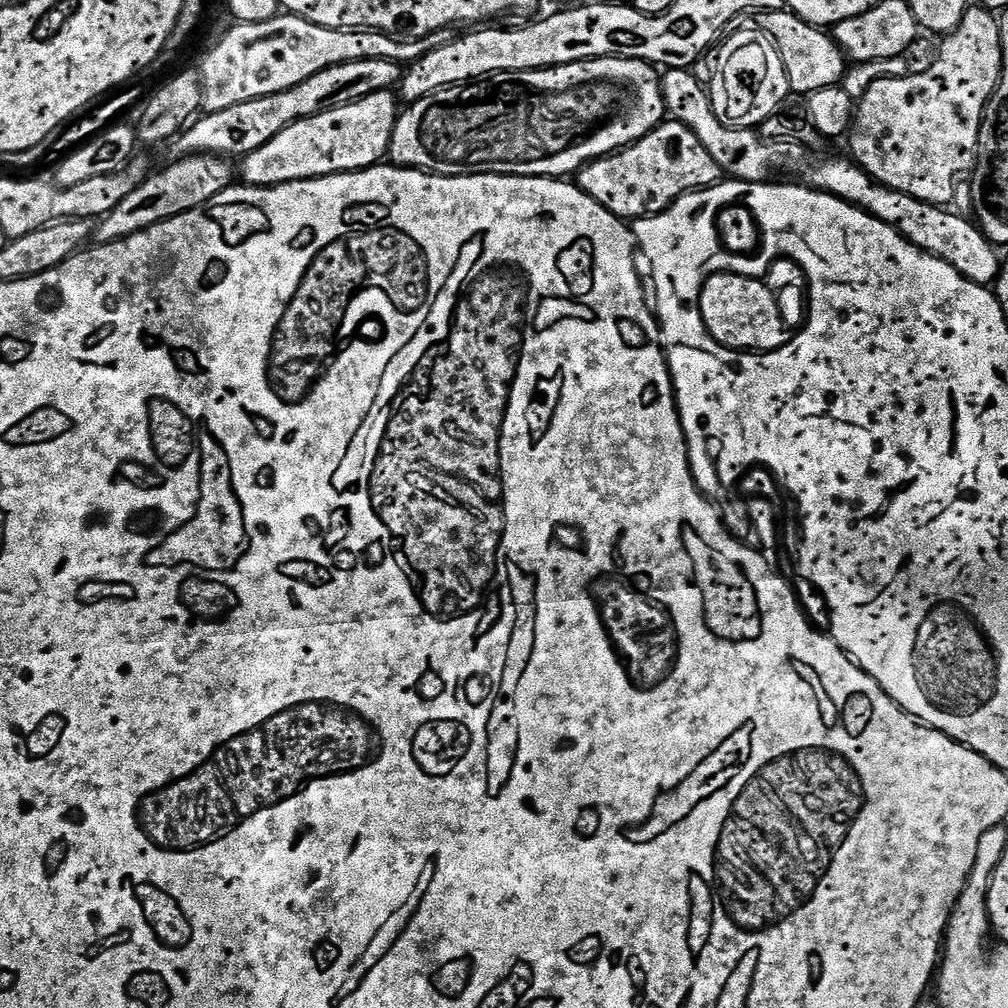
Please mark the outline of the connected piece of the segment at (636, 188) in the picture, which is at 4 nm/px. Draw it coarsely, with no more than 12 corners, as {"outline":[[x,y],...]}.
{"outline":[[671,118],[593,160],[579,188],[625,222],[721,183]]}

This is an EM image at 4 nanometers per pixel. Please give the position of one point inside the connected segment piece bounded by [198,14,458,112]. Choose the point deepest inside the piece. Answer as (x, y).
(256, 59)

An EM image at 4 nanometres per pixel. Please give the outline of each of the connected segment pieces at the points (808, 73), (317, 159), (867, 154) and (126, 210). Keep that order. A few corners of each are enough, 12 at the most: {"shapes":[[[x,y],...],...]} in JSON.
{"shapes":[[[787,10],[759,13],[793,93],[843,81],[846,57],[825,29]],[[375,92],[286,126],[239,161],[269,188],[360,172],[392,147],[397,97]],[[969,6],[926,74],[879,80],[851,159],[951,205],[1002,74],[997,13]],[[182,156],[99,217],[96,244],[201,208],[233,183],[222,156]]]}

